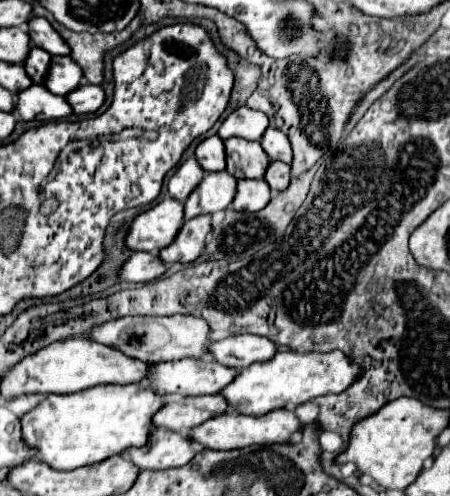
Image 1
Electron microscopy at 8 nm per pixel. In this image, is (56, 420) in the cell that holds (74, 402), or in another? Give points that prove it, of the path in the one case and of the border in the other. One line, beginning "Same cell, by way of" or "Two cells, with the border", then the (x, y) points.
Same cell, by way of (69, 416)

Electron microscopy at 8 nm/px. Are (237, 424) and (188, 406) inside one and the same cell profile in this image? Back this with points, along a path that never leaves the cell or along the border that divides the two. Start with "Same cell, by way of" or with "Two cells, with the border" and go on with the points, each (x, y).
Two cells, with the border (188, 435), (188, 432), (192, 431), (195, 427), (200, 427), (209, 419), (224, 415), (229, 409)

